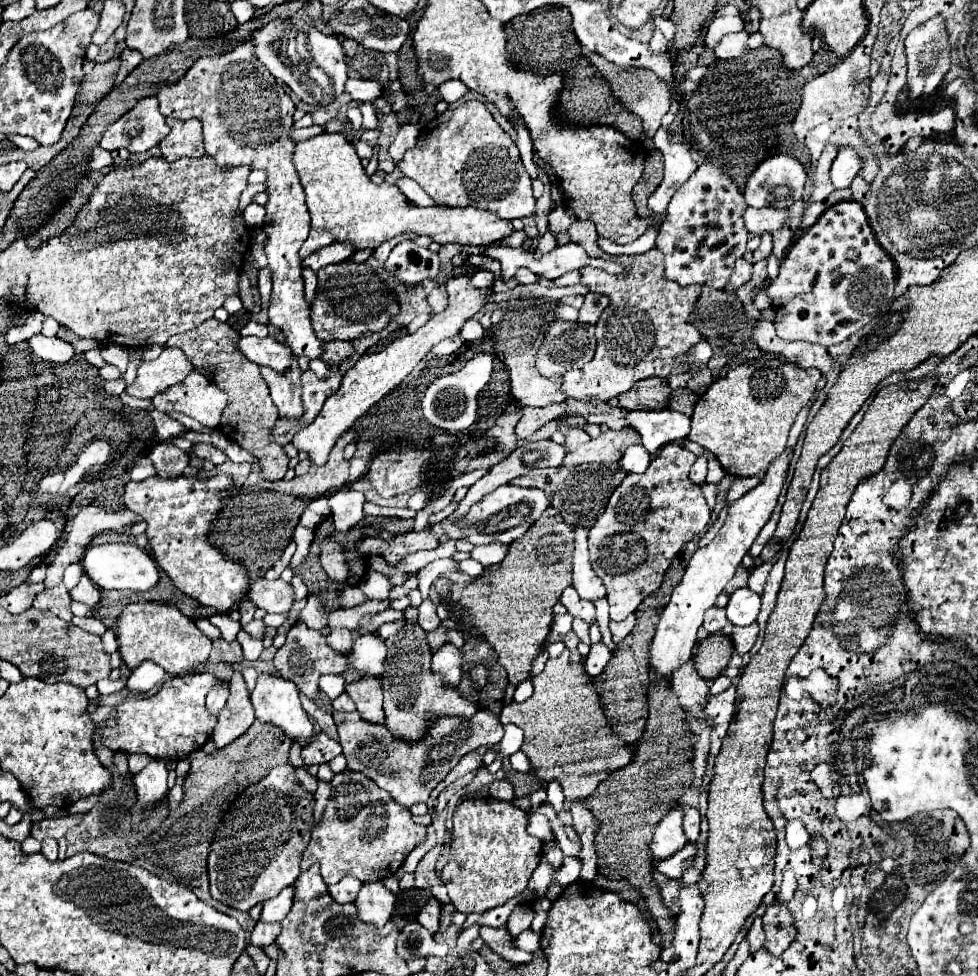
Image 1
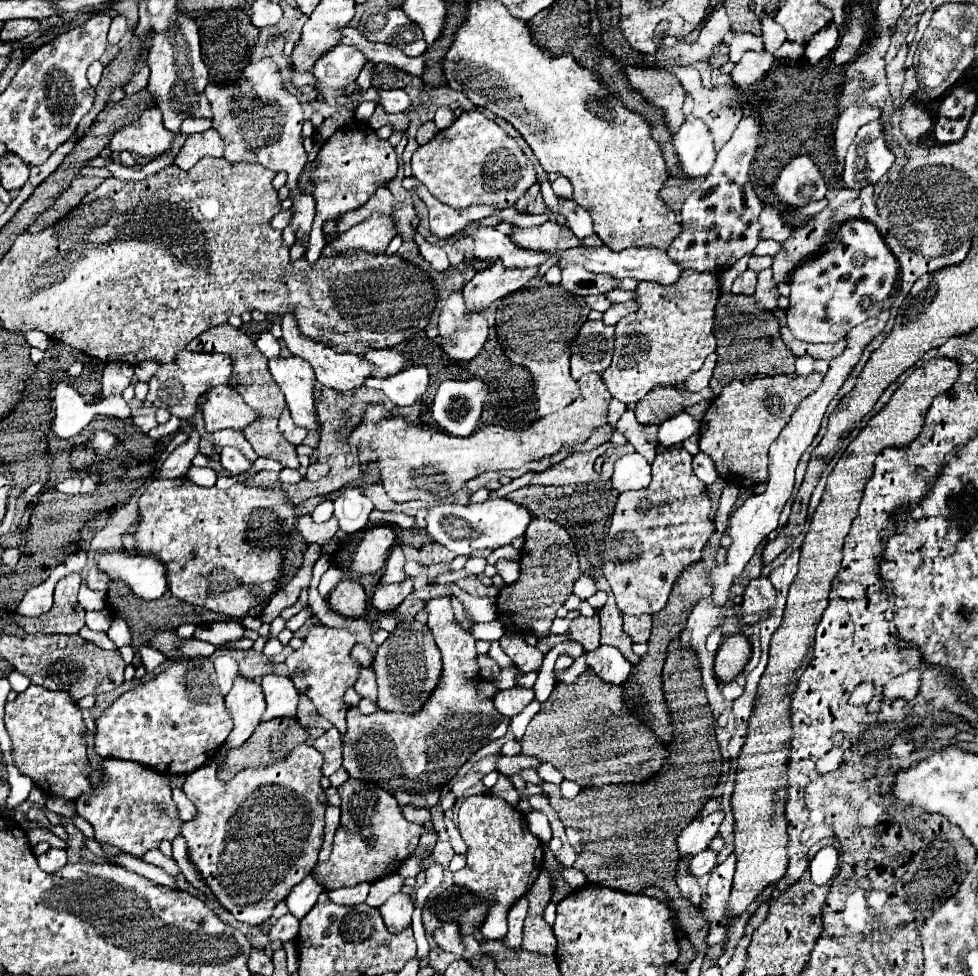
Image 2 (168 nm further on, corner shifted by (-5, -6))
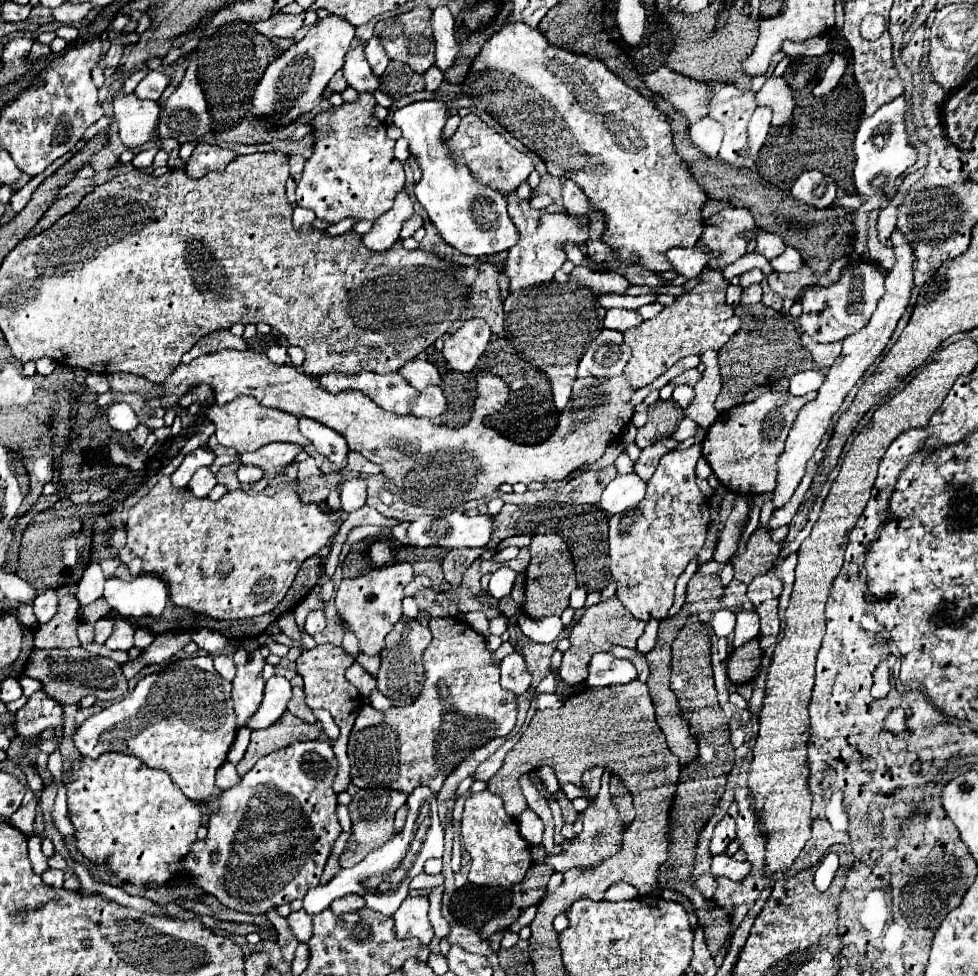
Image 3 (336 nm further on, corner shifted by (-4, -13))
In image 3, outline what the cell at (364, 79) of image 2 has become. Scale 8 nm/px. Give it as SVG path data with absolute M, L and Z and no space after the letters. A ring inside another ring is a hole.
M372 37L368 43L366 43L366 59L368 59L368 63L370 63L370 67L372 67L372 73L376 75L376 77L380 77L382 73L384 73L384 69L386 69L386 65L388 65L388 55L382 51L382 45L380 45L380 41L376 39L376 37Z

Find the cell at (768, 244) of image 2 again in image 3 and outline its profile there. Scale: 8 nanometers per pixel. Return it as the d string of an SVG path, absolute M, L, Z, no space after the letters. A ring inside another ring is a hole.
M786 247L784 255L776 257L774 261L770 261L770 265L772 265L776 271L796 271L802 263L804 263L802 255L800 255L796 249L792 249L792 247Z

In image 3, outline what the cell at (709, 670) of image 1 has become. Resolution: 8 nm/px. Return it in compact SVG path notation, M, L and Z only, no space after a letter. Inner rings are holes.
M752 639L748 643L744 643L744 647L738 647L730 653L728 659L728 679L734 685L742 685L748 683L754 677L754 671L758 669L762 659L762 651L760 651L760 643L758 639Z

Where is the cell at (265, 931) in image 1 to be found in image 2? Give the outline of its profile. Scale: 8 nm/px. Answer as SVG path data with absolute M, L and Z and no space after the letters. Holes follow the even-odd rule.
M285 914L281 916L269 930L269 938L271 940L281 940L281 942L287 942L287 940L293 940L299 932L299 920L293 916L293 914Z

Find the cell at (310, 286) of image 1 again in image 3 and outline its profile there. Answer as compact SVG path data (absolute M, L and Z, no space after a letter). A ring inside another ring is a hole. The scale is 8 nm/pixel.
M360 93L358 101L330 107L312 121L316 145L296 187L296 203L312 209L318 219L330 225L348 215L354 215L356 223L376 221L394 205L396 193L404 189L402 163L394 157L394 141L386 137L386 125L372 115L374 105L376 101L370 93Z

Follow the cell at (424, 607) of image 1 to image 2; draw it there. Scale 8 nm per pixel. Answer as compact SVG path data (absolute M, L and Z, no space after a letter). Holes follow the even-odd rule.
M433 598L427 600L425 606L429 620L427 626L431 628L435 642L441 650L441 680L431 692L429 700L423 704L423 708L415 714L403 714L403 712L385 712L377 710L375 714L361 714L357 708L351 708L347 712L347 734L343 738L343 768L349 772L351 778L373 782L381 786L383 790L391 792L399 804L411 804L421 808L431 808L439 802L441 788L455 776L455 772L469 760L473 752L479 750L479 746L489 744L491 740L503 738L509 726L509 718L499 714L493 698L485 696L479 690L479 666L477 666L477 650L475 650L475 638L471 630L465 630L459 626L459 622L453 616L453 608L449 604L449 598Z

